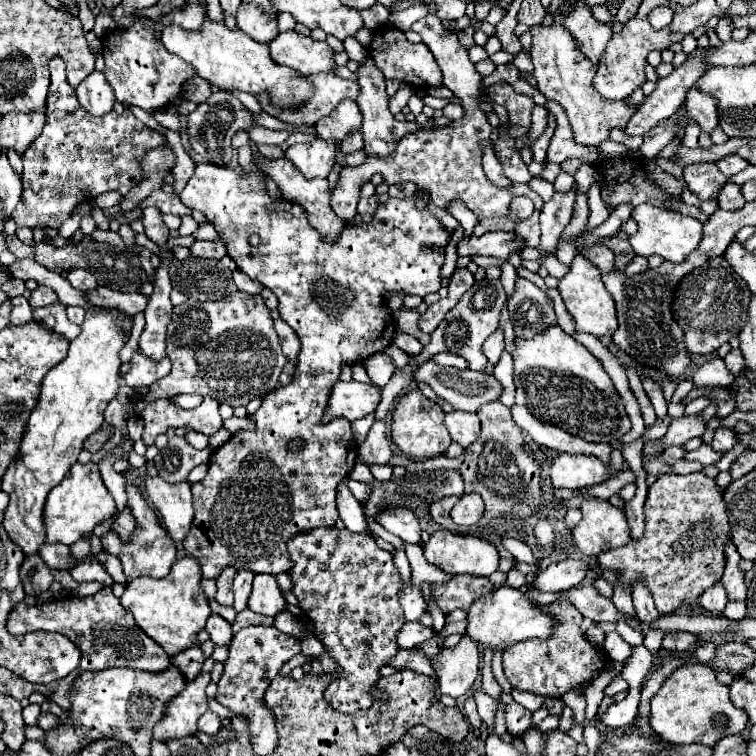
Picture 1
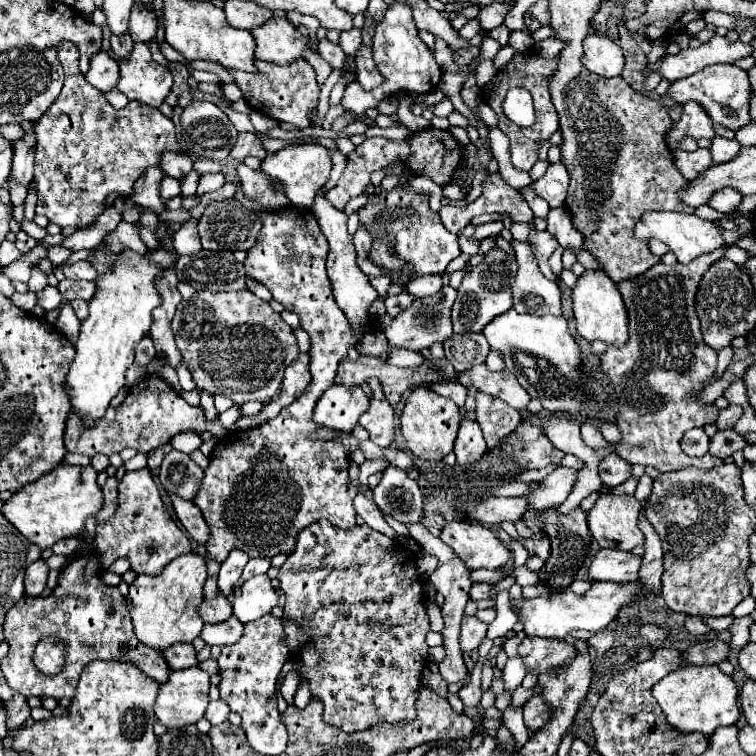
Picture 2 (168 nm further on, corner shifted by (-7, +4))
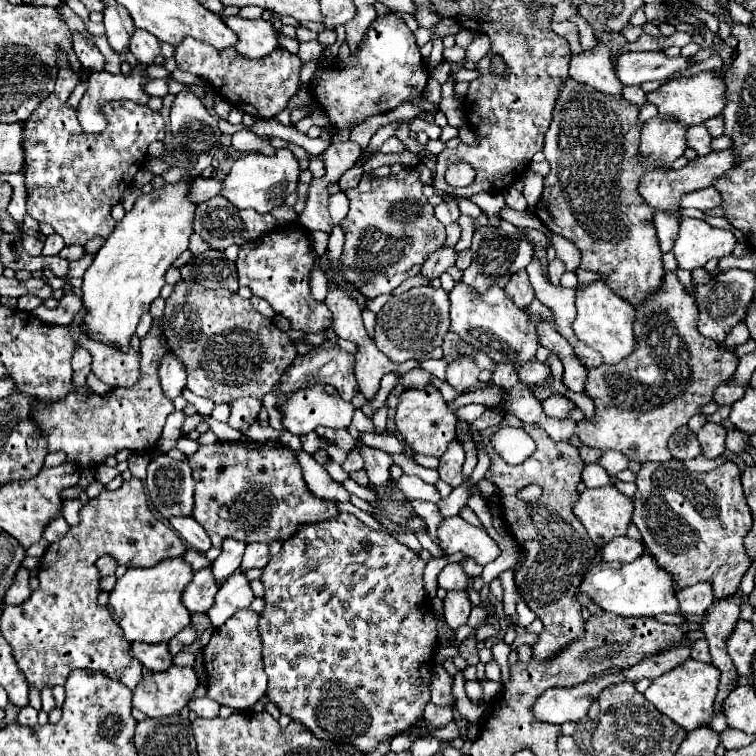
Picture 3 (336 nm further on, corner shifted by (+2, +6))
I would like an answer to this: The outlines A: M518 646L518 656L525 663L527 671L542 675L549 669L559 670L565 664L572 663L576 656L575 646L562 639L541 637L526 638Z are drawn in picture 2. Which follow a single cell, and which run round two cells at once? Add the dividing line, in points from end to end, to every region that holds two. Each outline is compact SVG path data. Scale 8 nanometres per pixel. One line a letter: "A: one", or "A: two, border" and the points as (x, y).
A: one

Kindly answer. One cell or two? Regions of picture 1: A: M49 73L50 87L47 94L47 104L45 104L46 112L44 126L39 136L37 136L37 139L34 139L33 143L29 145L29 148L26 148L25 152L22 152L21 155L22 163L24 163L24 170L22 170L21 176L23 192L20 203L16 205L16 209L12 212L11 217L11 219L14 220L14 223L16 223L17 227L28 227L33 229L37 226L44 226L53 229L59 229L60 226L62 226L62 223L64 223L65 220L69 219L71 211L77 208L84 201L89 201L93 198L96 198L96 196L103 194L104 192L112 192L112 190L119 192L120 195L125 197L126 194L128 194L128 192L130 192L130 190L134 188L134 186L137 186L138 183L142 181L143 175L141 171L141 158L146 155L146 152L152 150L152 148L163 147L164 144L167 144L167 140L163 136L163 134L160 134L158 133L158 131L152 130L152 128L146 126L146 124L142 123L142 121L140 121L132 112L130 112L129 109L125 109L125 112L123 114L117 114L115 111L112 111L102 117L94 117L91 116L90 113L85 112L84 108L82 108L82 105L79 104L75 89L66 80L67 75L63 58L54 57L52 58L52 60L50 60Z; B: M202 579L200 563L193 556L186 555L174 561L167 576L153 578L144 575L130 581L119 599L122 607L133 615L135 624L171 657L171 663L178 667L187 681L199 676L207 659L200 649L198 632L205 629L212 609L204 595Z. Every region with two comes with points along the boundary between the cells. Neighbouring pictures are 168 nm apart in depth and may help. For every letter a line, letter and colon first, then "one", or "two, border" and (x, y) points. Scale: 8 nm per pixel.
A: one
B: two, border (198, 645), (191, 645), (171, 657)

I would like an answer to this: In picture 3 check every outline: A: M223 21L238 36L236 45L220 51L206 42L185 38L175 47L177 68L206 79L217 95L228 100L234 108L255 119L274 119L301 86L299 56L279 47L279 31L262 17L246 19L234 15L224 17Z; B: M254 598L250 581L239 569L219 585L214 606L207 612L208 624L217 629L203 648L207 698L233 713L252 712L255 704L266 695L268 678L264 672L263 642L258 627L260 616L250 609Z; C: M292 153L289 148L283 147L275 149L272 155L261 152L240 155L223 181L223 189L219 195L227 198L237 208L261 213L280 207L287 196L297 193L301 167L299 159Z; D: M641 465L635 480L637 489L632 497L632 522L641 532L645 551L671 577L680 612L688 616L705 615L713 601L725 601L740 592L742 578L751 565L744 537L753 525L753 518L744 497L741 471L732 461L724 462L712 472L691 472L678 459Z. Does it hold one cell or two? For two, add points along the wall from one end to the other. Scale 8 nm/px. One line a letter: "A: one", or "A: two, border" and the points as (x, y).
A: two, border (232, 47), (250, 58), (262, 57), (278, 47)
B: two, border (249, 609), (239, 609), (217, 629)
C: one
D: two, border (676, 591), (705, 581), (711, 587), (713, 600)

